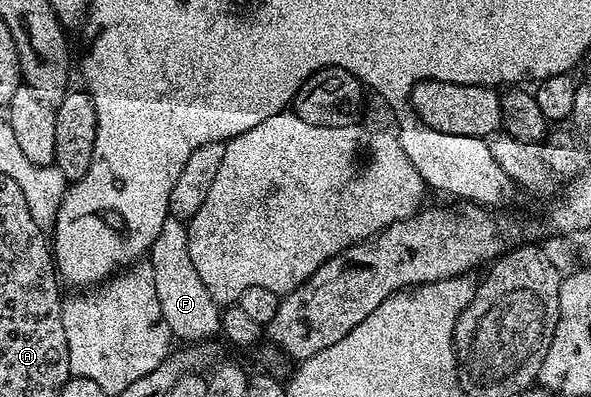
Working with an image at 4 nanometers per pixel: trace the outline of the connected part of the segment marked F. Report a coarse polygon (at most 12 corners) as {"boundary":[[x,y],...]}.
{"boundary":[[172,217],[149,247],[170,334],[203,343],[220,306],[195,272],[186,224]]}

